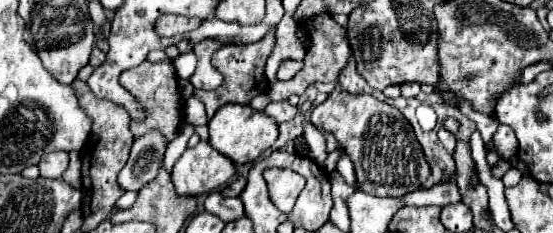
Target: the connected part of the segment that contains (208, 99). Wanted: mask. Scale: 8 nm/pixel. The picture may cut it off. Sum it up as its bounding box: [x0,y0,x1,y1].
[195,35,275,119]

